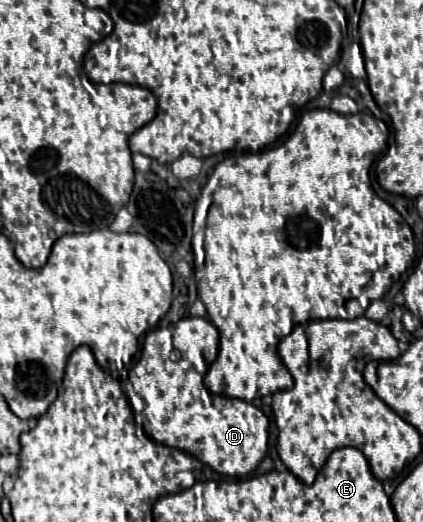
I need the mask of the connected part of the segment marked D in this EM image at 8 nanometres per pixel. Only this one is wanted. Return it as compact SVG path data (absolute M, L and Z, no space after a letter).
M187 316L181 318L177 324L169 324L167 328L155 328L147 332L141 358L129 370L125 394L129 398L136 424L155 442L179 448L195 456L197 460L209 464L215 472L223 476L247 476L267 455L269 434L272 432L270 421L253 404L239 398L227 398L221 394L211 393L203 386L203 378L210 364L215 362L217 352L219 330L215 330L213 322L207 318Z

